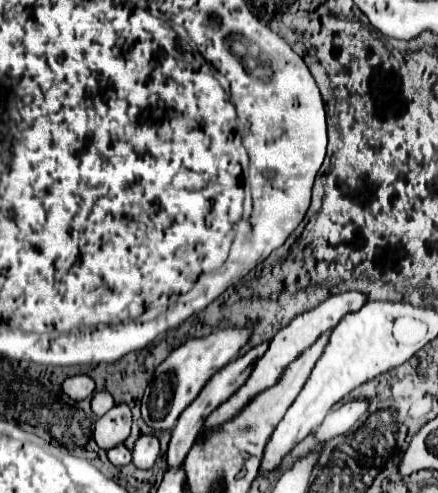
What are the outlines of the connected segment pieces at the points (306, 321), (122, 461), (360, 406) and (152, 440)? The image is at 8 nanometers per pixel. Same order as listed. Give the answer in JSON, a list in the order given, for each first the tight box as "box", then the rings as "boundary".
[{"box":[203,292,365,428],"boundary":[[[345,292],[345,294],[335,294],[329,300],[325,300],[323,304],[319,304],[317,308],[293,318],[291,324],[285,326],[281,332],[277,332],[277,336],[271,340],[267,352],[259,358],[259,362],[255,364],[247,382],[229,400],[225,400],[221,406],[217,406],[209,414],[209,418],[205,420],[207,424],[203,424],[203,428],[217,428],[217,424],[225,424],[225,420],[229,420],[229,416],[237,416],[237,412],[241,412],[241,408],[245,408],[245,404],[249,404],[249,400],[253,400],[253,396],[257,396],[257,392],[265,392],[265,388],[271,388],[273,384],[277,384],[277,380],[281,380],[281,372],[285,372],[285,364],[291,364],[293,360],[297,360],[297,356],[301,356],[301,352],[305,352],[305,348],[309,348],[309,344],[313,344],[313,340],[317,340],[317,336],[321,336],[321,332],[333,330],[339,324],[341,316],[347,316],[347,312],[357,312],[357,308],[361,308],[363,304],[365,304],[363,294]]]},{"box":[107,444,131,466],"boundary":[[[123,444],[111,448],[111,450],[107,452],[107,456],[109,456],[109,460],[111,460],[113,466],[127,466],[127,464],[131,462],[131,452],[129,452]]]},{"box":[315,400,367,442],"boundary":[[[353,400],[353,402],[343,404],[339,410],[331,410],[325,416],[325,420],[319,426],[319,430],[315,432],[317,440],[319,442],[327,442],[333,436],[339,436],[339,434],[349,432],[355,426],[357,418],[365,412],[365,408],[367,408],[367,402],[365,400]]]},{"box":[133,434,159,470],"boundary":[[[145,434],[135,442],[135,450],[133,450],[133,464],[139,470],[149,470],[153,468],[155,460],[159,456],[159,440],[153,434]]]}]

